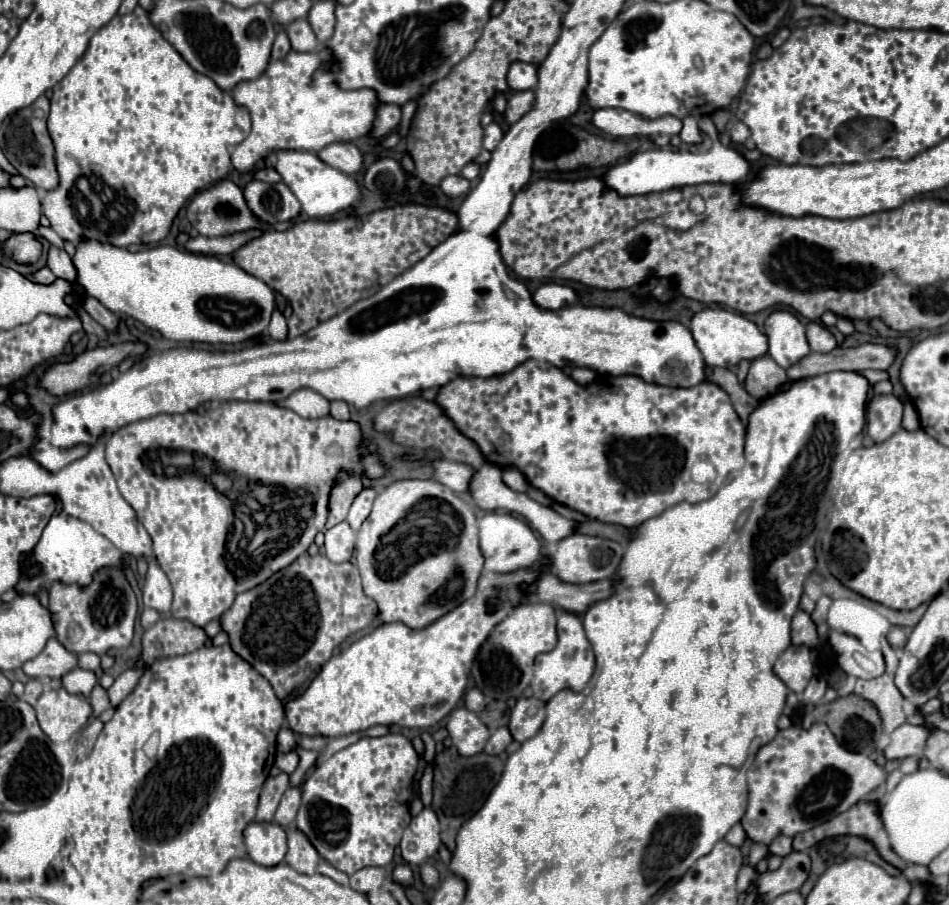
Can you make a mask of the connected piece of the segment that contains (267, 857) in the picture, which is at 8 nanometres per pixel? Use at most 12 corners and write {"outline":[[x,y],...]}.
{"outline":[[277,823],[245,829],[249,857],[275,867],[287,853],[287,831]]}

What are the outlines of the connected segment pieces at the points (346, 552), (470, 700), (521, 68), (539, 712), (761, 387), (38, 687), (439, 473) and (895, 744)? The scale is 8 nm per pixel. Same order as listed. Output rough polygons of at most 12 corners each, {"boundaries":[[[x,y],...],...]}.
{"boundaries":[[[343,521],[325,531],[327,559],[351,561],[355,533]],[[467,689],[463,701],[473,713],[485,709],[479,689]],[[513,63],[507,73],[511,91],[537,85],[535,63]],[[521,697],[511,711],[511,737],[531,739],[545,719],[545,703]],[[765,355],[751,363],[745,389],[755,399],[775,395],[785,369]],[[33,679],[25,685],[25,699],[33,699],[43,691],[41,681]],[[435,461],[435,479],[455,493],[465,493],[475,475],[471,465]],[[903,723],[891,733],[887,759],[919,757],[929,729]]]}

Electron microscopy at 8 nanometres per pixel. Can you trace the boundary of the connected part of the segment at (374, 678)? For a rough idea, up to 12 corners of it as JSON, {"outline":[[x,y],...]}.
{"outline":[[549,567],[483,573],[425,629],[385,623],[285,705],[293,733],[427,729]]}

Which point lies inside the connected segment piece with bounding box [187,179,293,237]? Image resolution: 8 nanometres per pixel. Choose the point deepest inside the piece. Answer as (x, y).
(220, 210)

